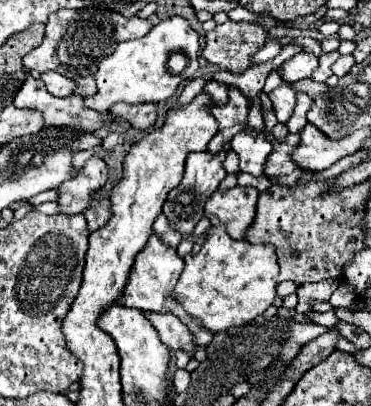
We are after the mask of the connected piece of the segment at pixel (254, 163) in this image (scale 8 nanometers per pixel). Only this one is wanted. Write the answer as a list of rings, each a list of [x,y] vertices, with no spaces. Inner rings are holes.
[[[236,134],[232,138],[232,150],[240,158],[240,170],[252,176],[262,176],[266,160],[272,152],[272,144],[264,140],[264,134]]]

